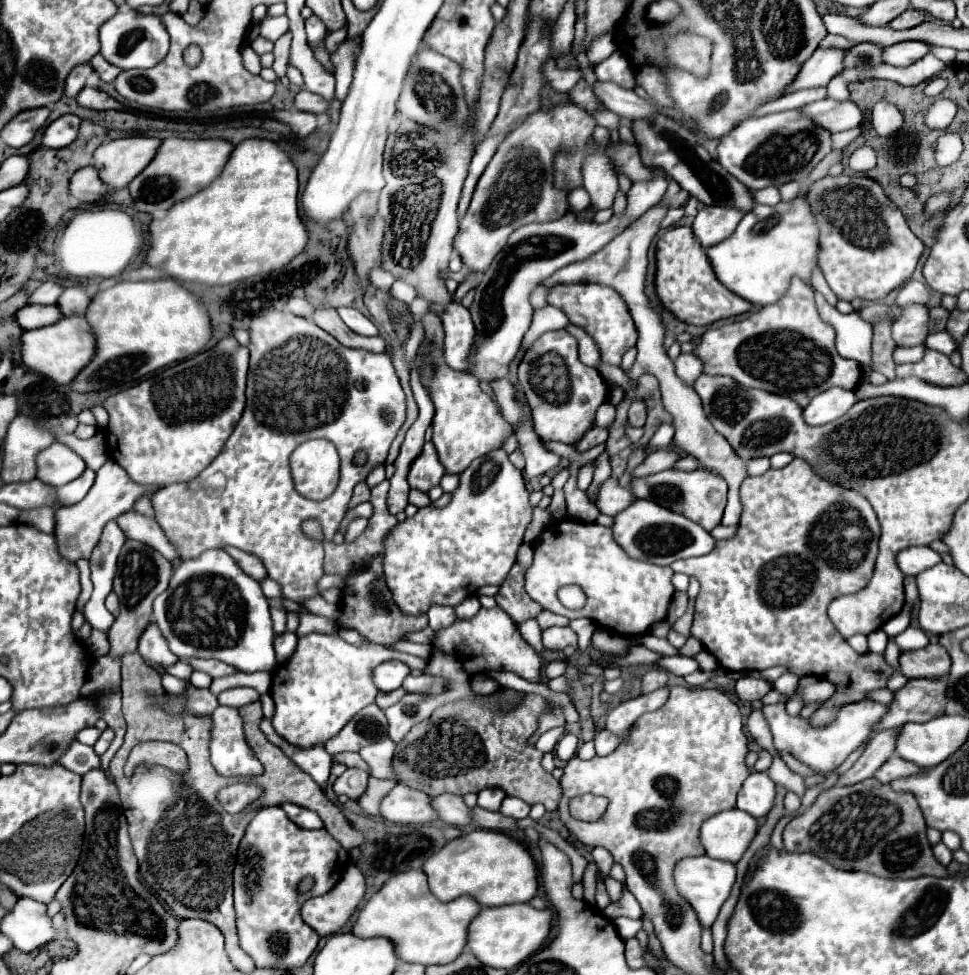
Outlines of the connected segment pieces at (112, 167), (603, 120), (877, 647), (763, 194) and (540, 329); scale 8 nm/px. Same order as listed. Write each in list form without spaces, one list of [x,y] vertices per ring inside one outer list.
[[[130,136],[104,142],[94,152],[94,166],[100,180],[112,188],[126,188],[154,158],[162,140],[146,136]]]
[[[592,112],[592,116],[596,118],[596,122],[600,124],[600,126],[606,126],[606,128],[610,128],[610,130],[618,130],[620,128],[620,116],[616,116],[616,114],[612,114],[612,112]]]
[[[874,630],[870,636],[868,636],[868,650],[870,652],[884,652],[886,650],[886,644],[888,644],[888,636],[882,632],[882,630]]]
[[[768,186],[764,190],[756,190],[754,192],[754,200],[756,204],[768,204],[768,206],[776,206],[780,202],[780,192],[776,186]]]
[[[544,306],[540,310],[534,310],[534,320],[532,320],[530,330],[524,334],[520,352],[526,352],[532,346],[532,342],[536,342],[536,338],[540,338],[540,334],[544,334],[548,330],[566,328],[568,322],[570,320],[566,318],[566,314],[554,306]]]

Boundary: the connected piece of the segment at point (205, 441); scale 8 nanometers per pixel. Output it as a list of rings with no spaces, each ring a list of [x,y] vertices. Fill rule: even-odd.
[[[226,336],[214,348],[168,366],[140,384],[106,398],[104,408],[110,414],[106,440],[112,458],[128,472],[134,482],[140,484],[166,486],[196,478],[220,454],[244,412],[248,358],[248,348],[240,346],[234,336]]]

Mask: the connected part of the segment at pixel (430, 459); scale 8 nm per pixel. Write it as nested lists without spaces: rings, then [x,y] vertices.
[[[426,442],[422,454],[412,464],[408,482],[412,488],[416,488],[420,492],[428,492],[430,488],[440,484],[444,474],[446,474],[446,470],[444,470],[444,466],[440,466],[440,460],[436,458],[436,448],[432,446],[432,442]]]

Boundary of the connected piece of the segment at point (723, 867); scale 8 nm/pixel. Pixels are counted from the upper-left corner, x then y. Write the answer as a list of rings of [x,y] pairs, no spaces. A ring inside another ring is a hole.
[[[692,856],[692,858],[682,858],[676,864],[674,870],[674,882],[676,882],[676,890],[682,898],[688,900],[688,904],[692,906],[692,910],[696,910],[696,916],[702,924],[702,928],[712,928],[720,906],[726,902],[726,898],[730,896],[732,884],[736,880],[736,866],[732,862],[726,860],[714,860],[710,856]]]

